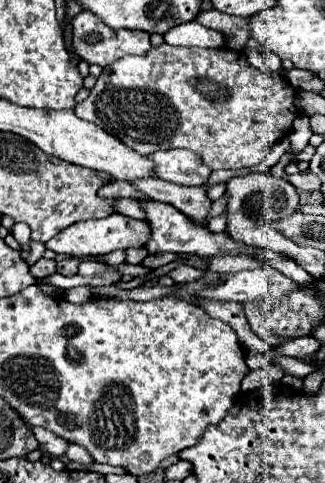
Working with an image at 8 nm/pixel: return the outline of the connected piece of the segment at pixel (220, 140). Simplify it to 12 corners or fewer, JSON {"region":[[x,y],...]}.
{"region":[[243,52],[103,68],[81,120],[139,154],[259,164],[299,114]]}

